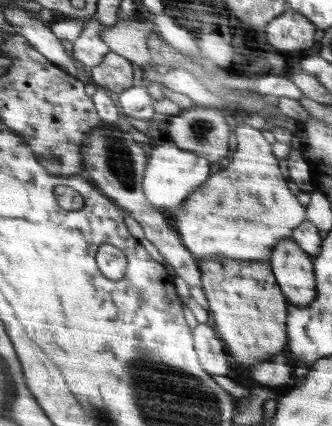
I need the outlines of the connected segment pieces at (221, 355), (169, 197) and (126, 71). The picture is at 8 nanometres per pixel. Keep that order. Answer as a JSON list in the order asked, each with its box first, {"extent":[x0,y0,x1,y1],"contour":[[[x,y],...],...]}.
[{"extent":[194,324,230,375],"contour":[[[198,324],[194,328],[196,338],[196,348],[200,351],[200,358],[208,372],[224,375],[230,372],[230,362],[228,362],[227,343],[219,338],[216,327],[210,324]]]},{"extent":[143,144,212,212],"contour":[[[164,144],[149,152],[147,174],[143,183],[144,191],[147,192],[148,200],[161,211],[170,212],[184,204],[192,193],[196,192],[210,178],[212,168],[210,160],[202,158],[202,155],[192,150],[184,150],[176,144]]]},{"extent":[89,52,136,94],"contour":[[[110,52],[104,62],[89,73],[98,86],[107,86],[118,94],[122,94],[136,84],[132,62],[116,52]]]}]

